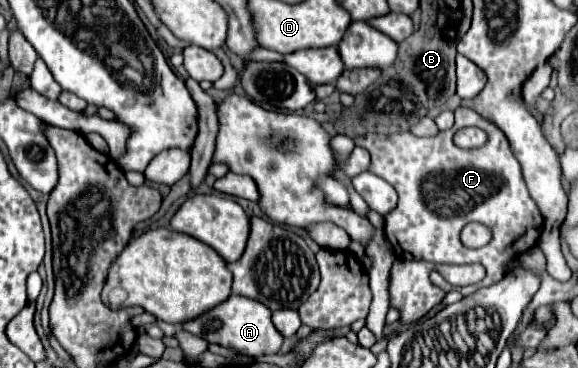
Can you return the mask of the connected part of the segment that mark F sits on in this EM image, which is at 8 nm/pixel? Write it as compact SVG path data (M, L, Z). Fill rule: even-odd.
M458 107L455 110L454 127L440 131L436 137L416 137L412 133L366 133L354 137L354 145L366 147L370 151L372 167L368 167L368 171L394 185L398 193L396 209L392 209L392 215L384 215L384 233L388 239L396 239L402 251L408 251L414 259L454 265L478 263L486 269L486 277L480 283L468 287L454 287L438 273L430 275L430 281L446 293L460 291L462 295L470 295L478 287L500 281L506 273L506 263L536 245L544 227L544 219L528 195L520 165L510 151L508 139L496 125L492 125L482 115L476 115L468 107L462 109L462 115ZM462 127L484 129L488 135L484 147L460 149L452 137ZM472 221L488 225L492 231L490 243L480 249L468 249L460 241L462 227Z

